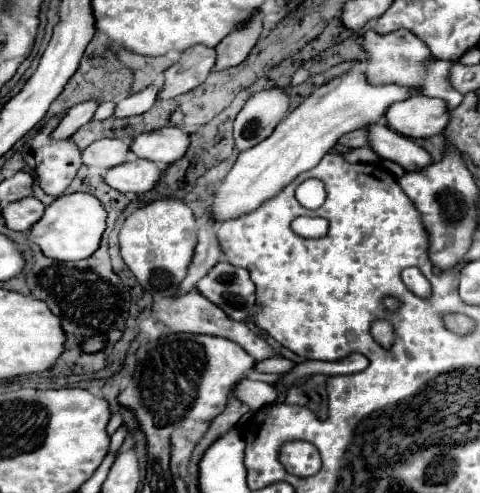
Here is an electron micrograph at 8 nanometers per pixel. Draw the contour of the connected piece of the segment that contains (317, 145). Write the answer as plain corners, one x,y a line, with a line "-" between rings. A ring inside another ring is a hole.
349,70
319,86
283,122
279,122
279,126
267,140
239,154
235,166
213,194
213,218
217,222
223,222
255,210
283,186
295,180
295,176
319,164
319,160
337,144
341,136
379,122
391,104
407,100
415,94
415,88
399,84
371,84
365,72
359,70

